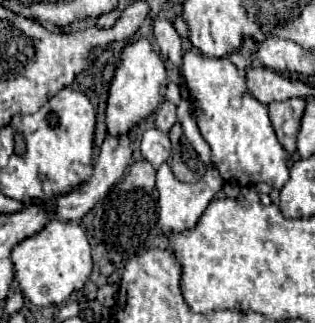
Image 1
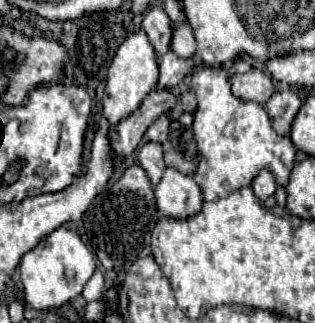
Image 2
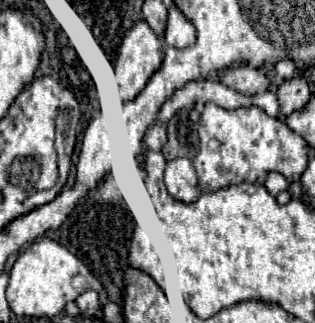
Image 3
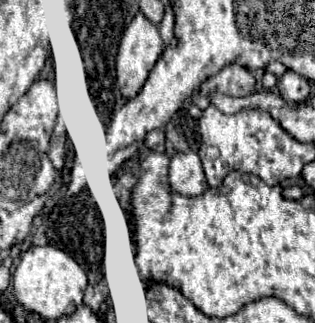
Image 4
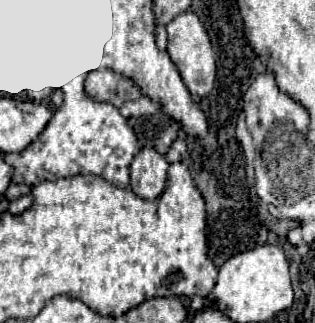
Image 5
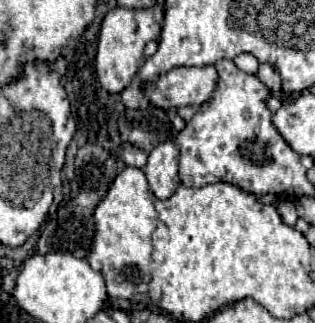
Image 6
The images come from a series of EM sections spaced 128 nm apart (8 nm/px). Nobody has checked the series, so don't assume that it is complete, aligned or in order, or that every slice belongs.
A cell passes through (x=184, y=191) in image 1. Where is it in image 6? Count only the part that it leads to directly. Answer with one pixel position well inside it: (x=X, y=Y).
(x=162, y=170)

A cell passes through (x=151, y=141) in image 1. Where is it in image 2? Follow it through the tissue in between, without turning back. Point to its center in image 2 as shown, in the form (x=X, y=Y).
(x=151, y=157)

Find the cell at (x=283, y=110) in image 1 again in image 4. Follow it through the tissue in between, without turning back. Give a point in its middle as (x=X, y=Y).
(x=294, y=89)

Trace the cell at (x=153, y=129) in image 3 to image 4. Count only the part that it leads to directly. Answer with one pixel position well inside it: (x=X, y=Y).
(x=156, y=141)

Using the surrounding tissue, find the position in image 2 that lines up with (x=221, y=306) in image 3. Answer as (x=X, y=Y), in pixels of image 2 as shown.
(x=215, y=308)

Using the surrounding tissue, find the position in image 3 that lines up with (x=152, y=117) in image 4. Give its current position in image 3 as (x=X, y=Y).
(x=145, y=118)

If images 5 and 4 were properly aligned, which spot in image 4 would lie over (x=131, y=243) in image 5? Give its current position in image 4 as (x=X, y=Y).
(x=198, y=239)

